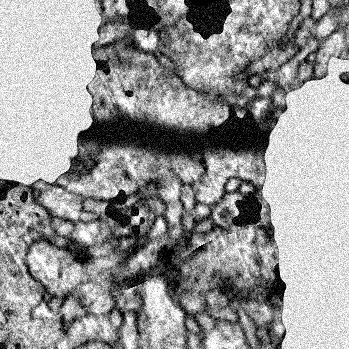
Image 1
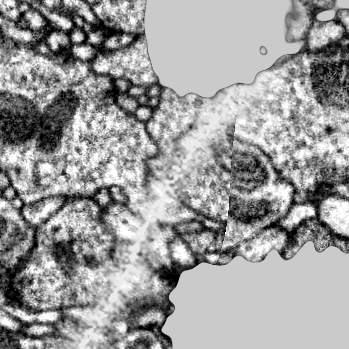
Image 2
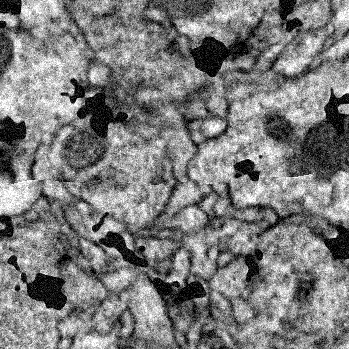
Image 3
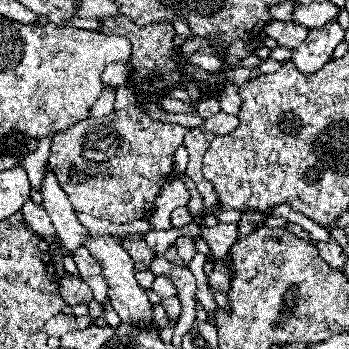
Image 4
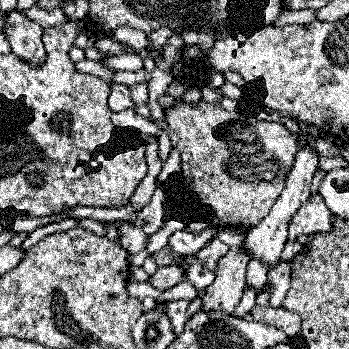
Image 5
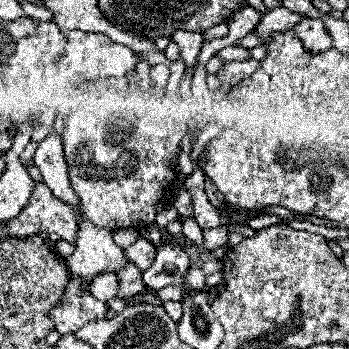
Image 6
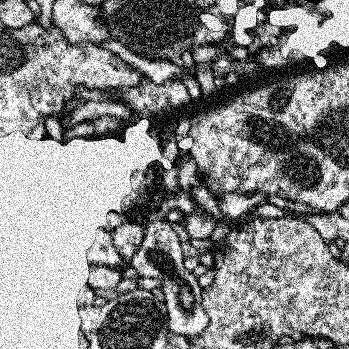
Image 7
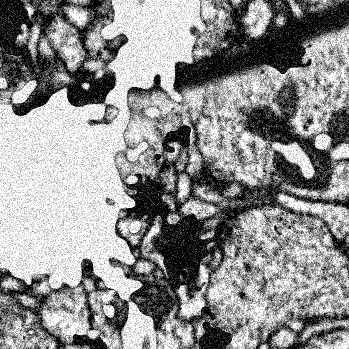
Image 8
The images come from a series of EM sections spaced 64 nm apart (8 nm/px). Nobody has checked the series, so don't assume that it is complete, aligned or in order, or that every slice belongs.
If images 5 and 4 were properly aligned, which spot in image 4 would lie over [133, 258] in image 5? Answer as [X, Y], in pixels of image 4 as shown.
[215, 258]

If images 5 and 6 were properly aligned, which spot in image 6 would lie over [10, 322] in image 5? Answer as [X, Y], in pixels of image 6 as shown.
[346, 322]

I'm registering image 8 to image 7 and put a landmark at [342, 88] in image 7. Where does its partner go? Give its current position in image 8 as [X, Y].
[348, 83]

